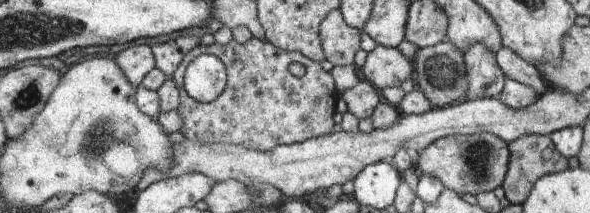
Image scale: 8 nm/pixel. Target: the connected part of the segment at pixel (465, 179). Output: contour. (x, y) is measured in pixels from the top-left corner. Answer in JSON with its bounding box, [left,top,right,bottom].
[415,133,510,194]

